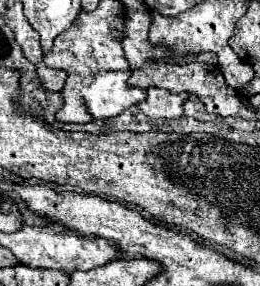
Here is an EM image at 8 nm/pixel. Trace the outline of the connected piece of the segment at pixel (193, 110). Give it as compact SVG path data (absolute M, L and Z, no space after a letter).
M189 95L186 103L183 106L184 115L188 117L193 117L199 121L211 121L211 115L205 110L204 104L202 103L201 99L197 97L197 95Z

